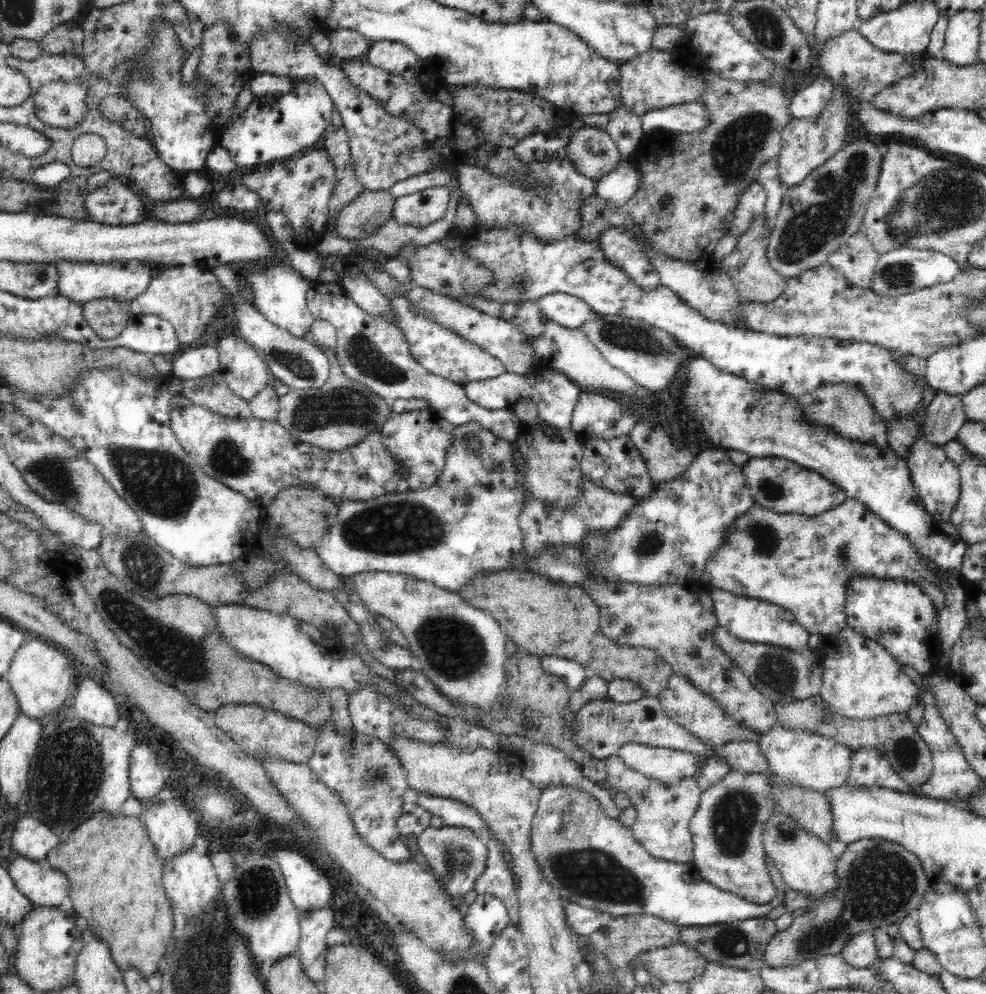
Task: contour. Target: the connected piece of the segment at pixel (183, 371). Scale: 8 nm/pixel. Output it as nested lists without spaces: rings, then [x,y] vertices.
[[[186,348],[172,357],[172,375],[180,380],[198,379],[220,371],[221,362],[216,348]]]

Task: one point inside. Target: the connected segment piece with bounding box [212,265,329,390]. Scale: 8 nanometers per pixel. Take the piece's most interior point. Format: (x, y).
(296, 363)

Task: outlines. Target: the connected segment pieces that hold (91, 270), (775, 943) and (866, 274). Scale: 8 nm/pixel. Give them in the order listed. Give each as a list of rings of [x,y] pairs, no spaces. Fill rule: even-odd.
[[[62,261],[56,265],[58,286],[53,294],[64,295],[70,302],[82,305],[91,300],[112,298],[118,301],[130,301],[148,288],[150,279],[156,271],[155,267],[145,263],[110,263],[90,264]]]
[[[862,839],[850,843],[842,858],[838,860],[838,879],[840,880],[838,890],[830,898],[816,904],[815,909],[809,913],[796,914],[794,923],[788,930],[777,932],[766,943],[760,956],[760,962],[764,967],[774,969],[793,967],[818,956],[838,954],[846,940],[855,933],[871,932],[879,927],[887,928],[889,925],[898,924],[899,920],[919,908],[930,888],[918,858],[904,850],[904,847],[886,839]]]
[[[860,231],[851,236],[836,252],[828,256],[826,262],[830,267],[842,273],[854,286],[860,288],[870,288],[872,276],[874,276],[874,267],[878,260],[878,252],[874,250],[872,243],[867,239],[865,233]]]

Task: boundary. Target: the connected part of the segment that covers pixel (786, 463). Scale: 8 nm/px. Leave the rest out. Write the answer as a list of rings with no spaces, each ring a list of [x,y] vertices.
[[[750,457],[740,466],[756,505],[775,514],[820,516],[842,504],[845,492],[820,473],[781,457]]]

